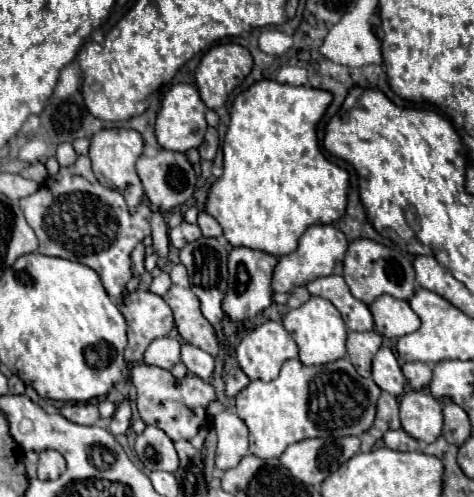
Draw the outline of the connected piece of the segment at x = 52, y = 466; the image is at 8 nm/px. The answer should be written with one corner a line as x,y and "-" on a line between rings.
46,449
40,453
40,463
38,463
38,479
58,479
66,469
66,461
58,451

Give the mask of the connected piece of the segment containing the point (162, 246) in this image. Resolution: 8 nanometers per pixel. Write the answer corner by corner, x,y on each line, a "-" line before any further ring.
154,211
154,215
152,215
152,239
154,239
154,251
160,257
168,257
168,243
170,243
168,225
160,211

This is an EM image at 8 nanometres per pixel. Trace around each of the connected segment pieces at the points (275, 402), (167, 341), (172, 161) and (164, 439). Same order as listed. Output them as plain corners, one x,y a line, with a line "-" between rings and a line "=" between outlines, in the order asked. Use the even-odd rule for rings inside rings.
348,357
338,359
336,363
306,367
300,359
290,359
282,365
278,379
274,381
252,381
246,389
242,389
236,397
236,413
250,429
250,453
260,459
280,457
284,449
292,443
298,443
308,437
348,437
366,433
376,417
376,401
380,397
380,387
352,367
=
174,337
154,339
144,353
146,365
156,365
162,369
172,369
178,361
180,361
180,343
=
160,149
154,157
140,155
140,159
136,161
136,171
140,175
140,181
144,185
144,193
148,195
152,207
158,207
162,213
170,213
170,211
178,209
194,195
196,173
194,173
194,169
184,153
=
148,425
134,443
134,451
148,471
168,471
178,469
178,455
172,439
158,427

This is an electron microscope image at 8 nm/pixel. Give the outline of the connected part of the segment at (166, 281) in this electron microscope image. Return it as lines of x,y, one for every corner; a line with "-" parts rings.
162,271
158,277
154,277
154,281
150,285
150,291
156,293
156,295
164,295
168,291
168,287
170,287
170,277
168,277
166,271

